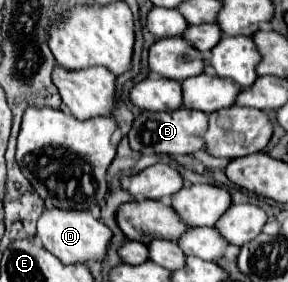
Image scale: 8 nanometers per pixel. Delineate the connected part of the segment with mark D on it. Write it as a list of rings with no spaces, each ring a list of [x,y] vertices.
[[[44,209],[42,217],[38,219],[36,239],[54,253],[62,263],[86,263],[88,259],[102,261],[106,255],[108,241],[112,231],[92,217],[90,211],[66,211],[66,209]]]

